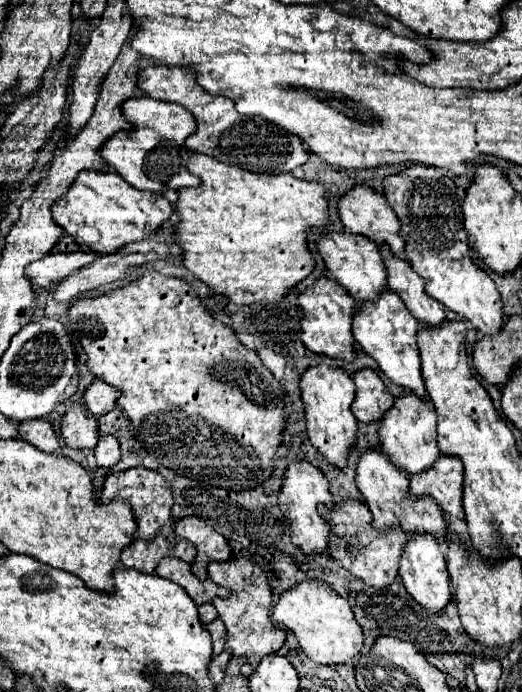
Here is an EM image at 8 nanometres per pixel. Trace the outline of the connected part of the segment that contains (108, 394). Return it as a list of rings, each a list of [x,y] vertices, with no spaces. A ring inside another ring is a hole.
[[[96,380],[86,392],[84,392],[84,406],[94,414],[94,416],[104,416],[114,410],[116,400],[118,400],[120,390],[112,388],[110,384]]]

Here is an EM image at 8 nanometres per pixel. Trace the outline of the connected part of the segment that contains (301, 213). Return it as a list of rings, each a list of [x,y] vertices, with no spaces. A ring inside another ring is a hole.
[[[192,154],[188,168],[202,178],[202,184],[180,190],[180,200],[176,202],[176,212],[180,216],[176,240],[184,250],[182,264],[192,274],[236,304],[280,302],[292,288],[310,276],[316,262],[308,248],[308,232],[324,228],[330,222],[326,190],[322,184],[298,180],[292,174],[270,176],[246,172],[204,154]]]

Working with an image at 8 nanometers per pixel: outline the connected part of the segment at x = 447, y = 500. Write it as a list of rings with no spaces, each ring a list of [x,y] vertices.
[[[440,456],[432,468],[412,476],[410,494],[430,496],[450,516],[462,518],[462,460],[456,456]]]

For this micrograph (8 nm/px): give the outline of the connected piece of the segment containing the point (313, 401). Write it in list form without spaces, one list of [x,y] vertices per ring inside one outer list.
[[[314,366],[308,368],[308,372],[302,376],[300,382],[302,400],[306,408],[306,422],[308,422],[308,438],[314,448],[338,470],[344,470],[348,464],[348,454],[352,446],[356,444],[356,432],[358,422],[350,410],[354,402],[354,382],[352,378],[338,368],[330,366]]]

